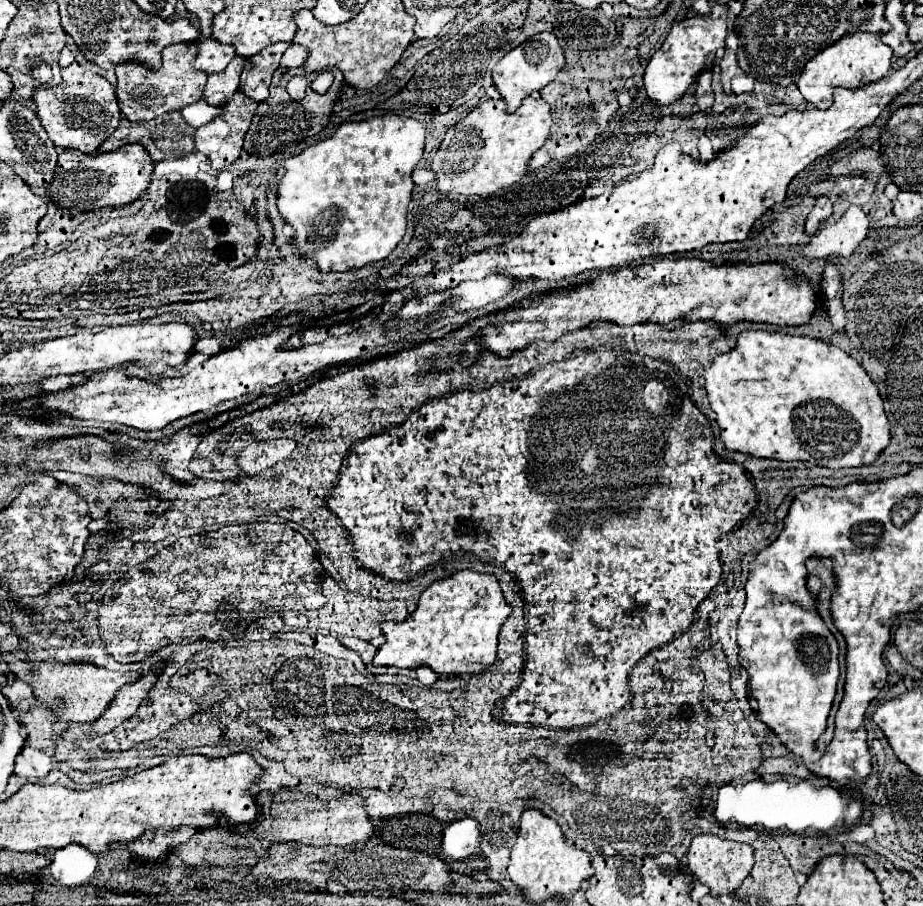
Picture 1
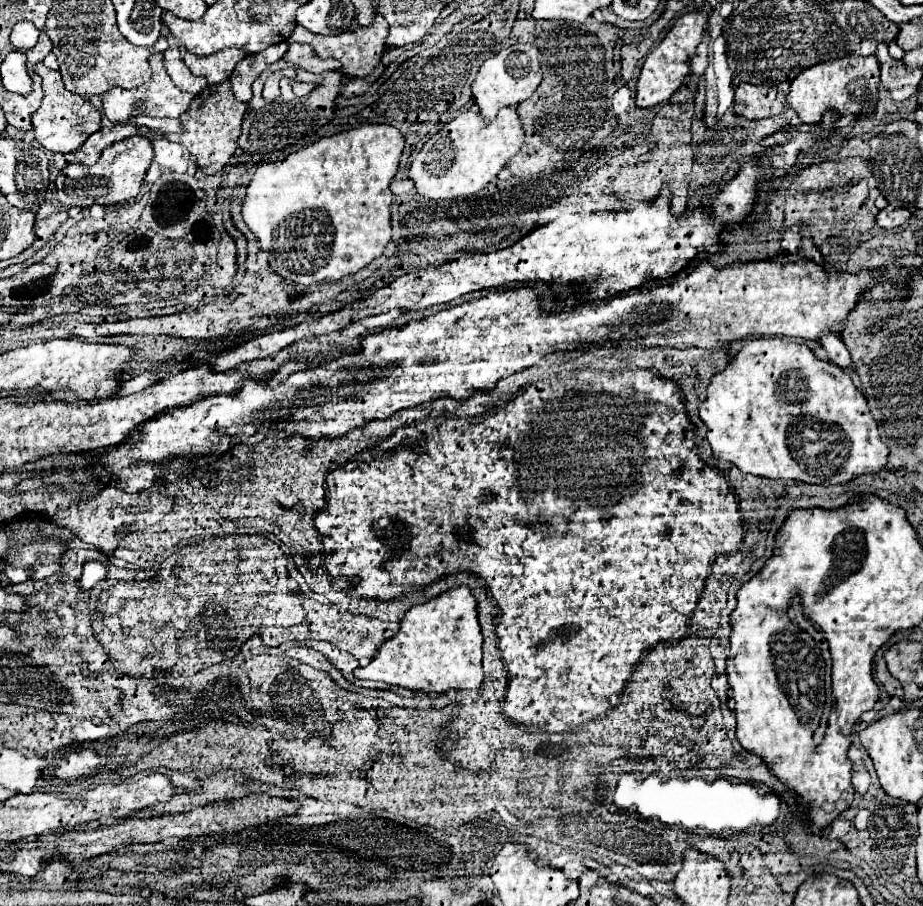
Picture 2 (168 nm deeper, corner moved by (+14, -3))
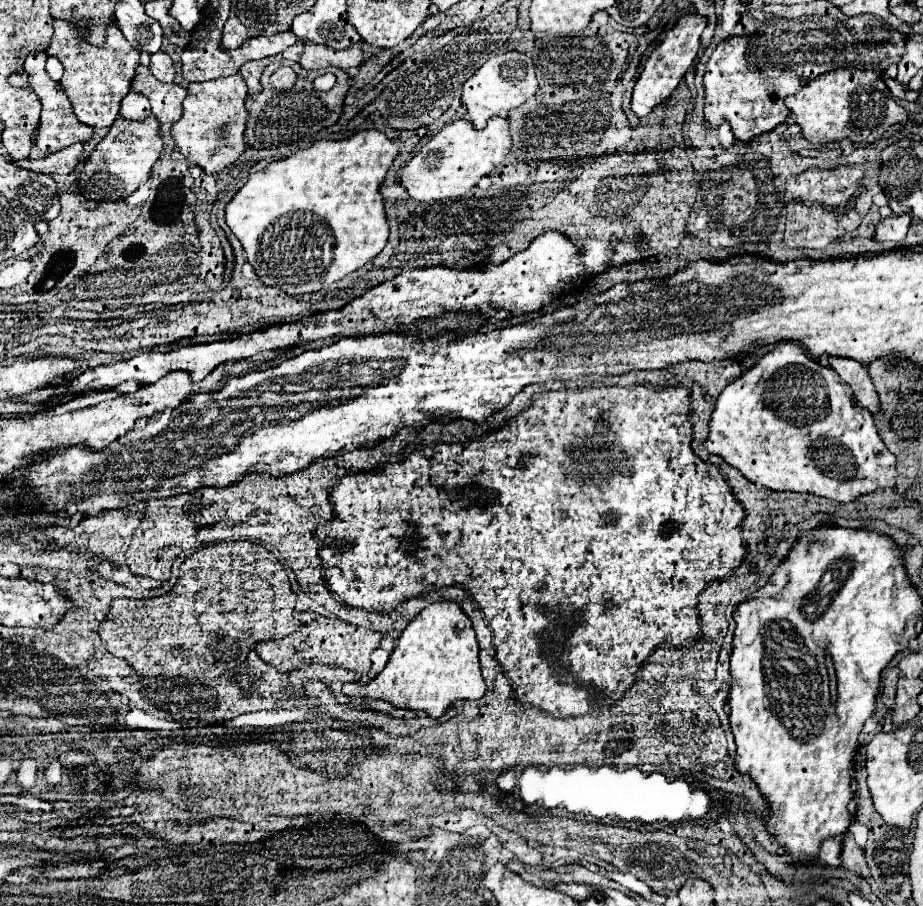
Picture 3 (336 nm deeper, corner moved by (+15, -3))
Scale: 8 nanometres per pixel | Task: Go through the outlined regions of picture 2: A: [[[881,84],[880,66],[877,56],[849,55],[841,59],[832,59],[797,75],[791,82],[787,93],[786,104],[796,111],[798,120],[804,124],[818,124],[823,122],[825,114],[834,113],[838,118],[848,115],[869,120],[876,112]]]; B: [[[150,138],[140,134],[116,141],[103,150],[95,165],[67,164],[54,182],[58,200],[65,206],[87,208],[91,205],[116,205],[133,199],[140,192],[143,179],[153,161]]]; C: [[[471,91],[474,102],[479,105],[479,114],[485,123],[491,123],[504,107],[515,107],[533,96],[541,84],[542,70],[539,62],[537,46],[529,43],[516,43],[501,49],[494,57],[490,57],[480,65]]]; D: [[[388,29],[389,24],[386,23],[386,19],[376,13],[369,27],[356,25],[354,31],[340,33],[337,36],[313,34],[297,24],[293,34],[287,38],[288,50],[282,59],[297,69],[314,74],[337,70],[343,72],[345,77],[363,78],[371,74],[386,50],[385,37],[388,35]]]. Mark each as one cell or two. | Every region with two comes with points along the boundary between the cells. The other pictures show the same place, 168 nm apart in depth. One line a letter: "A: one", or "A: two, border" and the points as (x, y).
A: one
B: one
C: one
D: two, border (288, 44), (306, 43), (318, 56), (332, 57), (339, 61), (341, 70)

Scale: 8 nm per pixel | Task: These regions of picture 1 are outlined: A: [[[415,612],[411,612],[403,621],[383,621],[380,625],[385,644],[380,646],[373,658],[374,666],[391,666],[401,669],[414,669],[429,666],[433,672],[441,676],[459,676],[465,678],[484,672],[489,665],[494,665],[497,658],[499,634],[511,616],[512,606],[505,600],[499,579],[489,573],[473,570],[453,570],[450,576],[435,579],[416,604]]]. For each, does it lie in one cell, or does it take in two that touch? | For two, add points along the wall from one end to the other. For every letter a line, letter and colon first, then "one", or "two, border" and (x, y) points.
A: one

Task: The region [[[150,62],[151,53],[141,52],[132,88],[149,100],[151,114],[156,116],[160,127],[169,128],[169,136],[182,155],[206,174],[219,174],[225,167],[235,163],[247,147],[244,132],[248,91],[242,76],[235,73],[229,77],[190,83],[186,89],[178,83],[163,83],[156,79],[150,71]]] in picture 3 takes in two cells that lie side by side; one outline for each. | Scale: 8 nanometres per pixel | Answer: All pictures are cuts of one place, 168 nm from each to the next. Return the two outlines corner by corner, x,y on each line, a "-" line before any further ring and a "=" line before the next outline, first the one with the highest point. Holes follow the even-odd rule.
141,52
140,65
137,67
137,74
133,80
133,90
139,95
144,95
151,103
151,114
156,116
160,127
170,128
171,125
178,122
182,117
183,107
182,102
184,98
188,96
188,90
181,87
178,83
163,83
159,79
154,77
152,71
150,71
151,53
=
235,73
229,77
190,83
187,90
188,96
182,102
182,117
170,126
169,136
188,161
195,163
206,174
219,174
225,167
235,163
247,147
244,142
247,121
247,111
245,109
245,100
248,94
247,86
245,81
242,80
242,76

